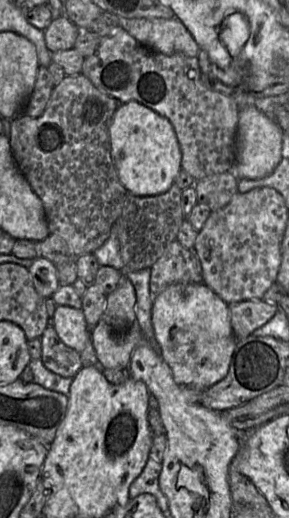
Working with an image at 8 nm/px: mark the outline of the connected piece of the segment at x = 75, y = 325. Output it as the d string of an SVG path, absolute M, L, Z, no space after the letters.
M56 306L52 320L53 328L60 340L66 346L81 353L91 339L82 309Z

